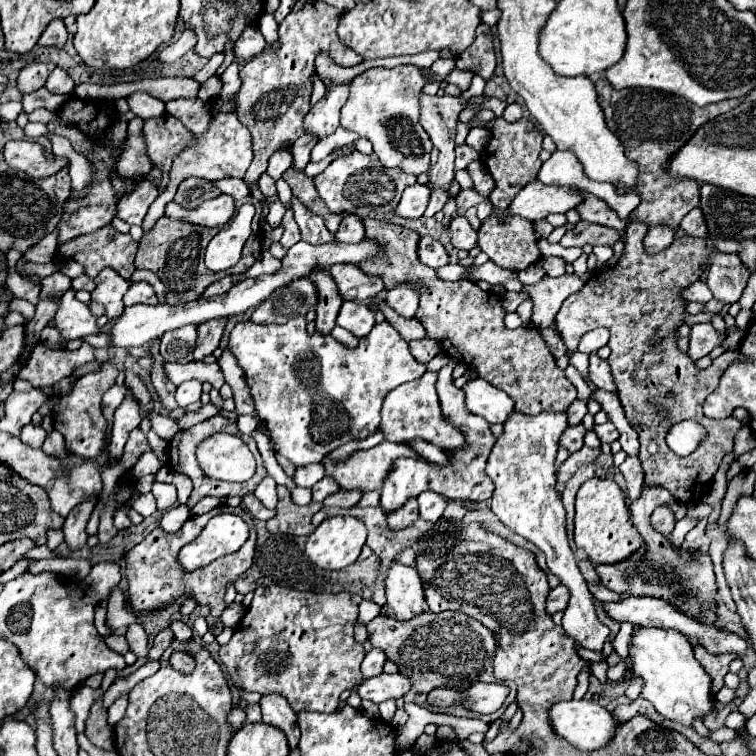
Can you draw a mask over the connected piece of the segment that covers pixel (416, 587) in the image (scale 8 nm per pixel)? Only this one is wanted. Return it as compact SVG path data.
M394 560L384 578L384 588L394 618L408 620L410 616L426 610L422 580L414 566L404 566Z

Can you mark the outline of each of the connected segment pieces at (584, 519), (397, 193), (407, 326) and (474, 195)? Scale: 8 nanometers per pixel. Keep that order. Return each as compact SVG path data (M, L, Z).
M592 478L576 494L576 528L574 542L594 564L612 564L642 546L642 536L630 522L630 512L620 486L612 478Z
M354 150L350 156L338 156L322 174L314 178L314 184L330 210L334 212L344 210L346 214L368 218L368 216L392 212L398 206L404 188L416 184L416 176L406 174L398 168L382 166L376 154L364 156L362 152Z
M370 302L368 306L370 306L372 310L378 310L378 308L380 308L380 310L384 312L384 316L386 316L386 322L390 322L406 342L410 342L410 340L420 340L420 338L426 336L426 334L424 334L424 328L422 328L420 322L418 322L418 318L404 318L404 316L396 314L386 302L380 302L380 304Z
M462 190L462 192L458 194L458 198L456 198L456 206L458 206L456 214L458 214L458 216L464 216L464 212L466 212L468 208L478 206L482 200L486 200L486 198L480 196L476 190Z

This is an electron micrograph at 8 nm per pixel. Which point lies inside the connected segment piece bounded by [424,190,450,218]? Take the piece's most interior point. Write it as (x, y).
(438, 199)

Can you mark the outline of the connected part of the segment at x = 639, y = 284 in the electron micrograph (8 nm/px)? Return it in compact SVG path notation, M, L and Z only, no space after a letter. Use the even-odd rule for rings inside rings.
M630 222L628 224L626 250L624 250L622 258L618 260L618 264L612 270L602 270L602 272L594 274L584 284L584 288L580 292L568 296L562 302L562 308L556 316L556 324L558 324L558 334L562 336L566 348L572 352L577 351L581 337L590 330L600 328L600 326L610 330L608 346L612 348L612 354L608 358L608 364L612 366L612 374L614 374L614 380L618 386L618 396L620 396L621 405L624 406L626 418L628 418L630 426L640 436L638 458L640 458L642 468L644 468L646 486L666 488L678 502L690 504L690 502L698 502L702 498L704 490L708 488L706 484L716 474L722 458L732 452L734 436L742 426L740 420L736 420L736 418L726 418L726 420L706 418L702 412L702 404L704 404L706 396L718 388L718 380L724 374L724 370L734 362L742 362L744 354L740 354L738 348L728 350L724 356L716 358L708 370L698 370L696 364L690 360L690 356L678 350L676 332L684 324L684 316L686 316L686 300L682 298L682 290L692 286L696 280L700 280L704 264L714 254L714 248L708 246L706 240L702 240L702 238L680 236L666 250L662 250L658 254L646 254L644 246L642 246L646 232L648 232L648 226L644 222ZM682 420L696 420L696 422L704 424L708 430L706 442L696 452L692 452L688 458L680 458L666 444L668 430L676 422L682 422Z

